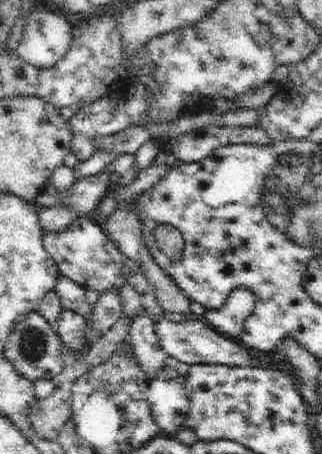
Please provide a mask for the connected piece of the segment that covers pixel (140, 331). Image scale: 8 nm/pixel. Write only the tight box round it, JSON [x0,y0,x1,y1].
[129,308,167,379]

